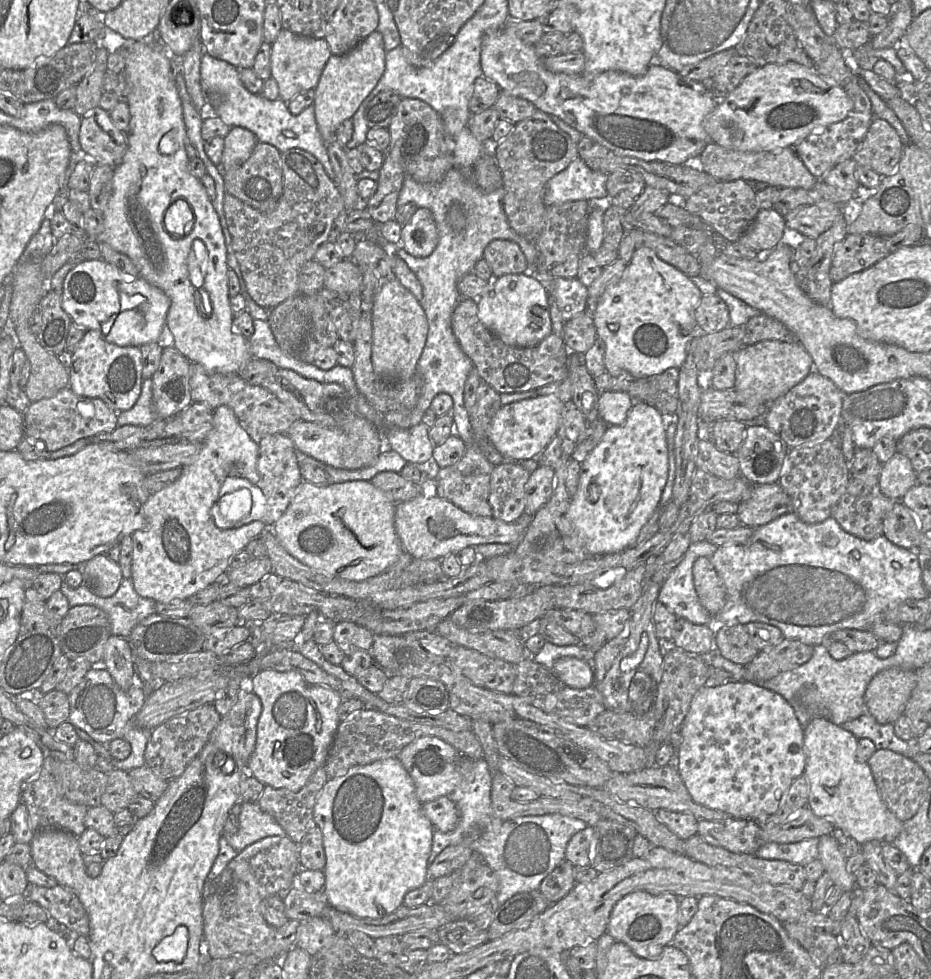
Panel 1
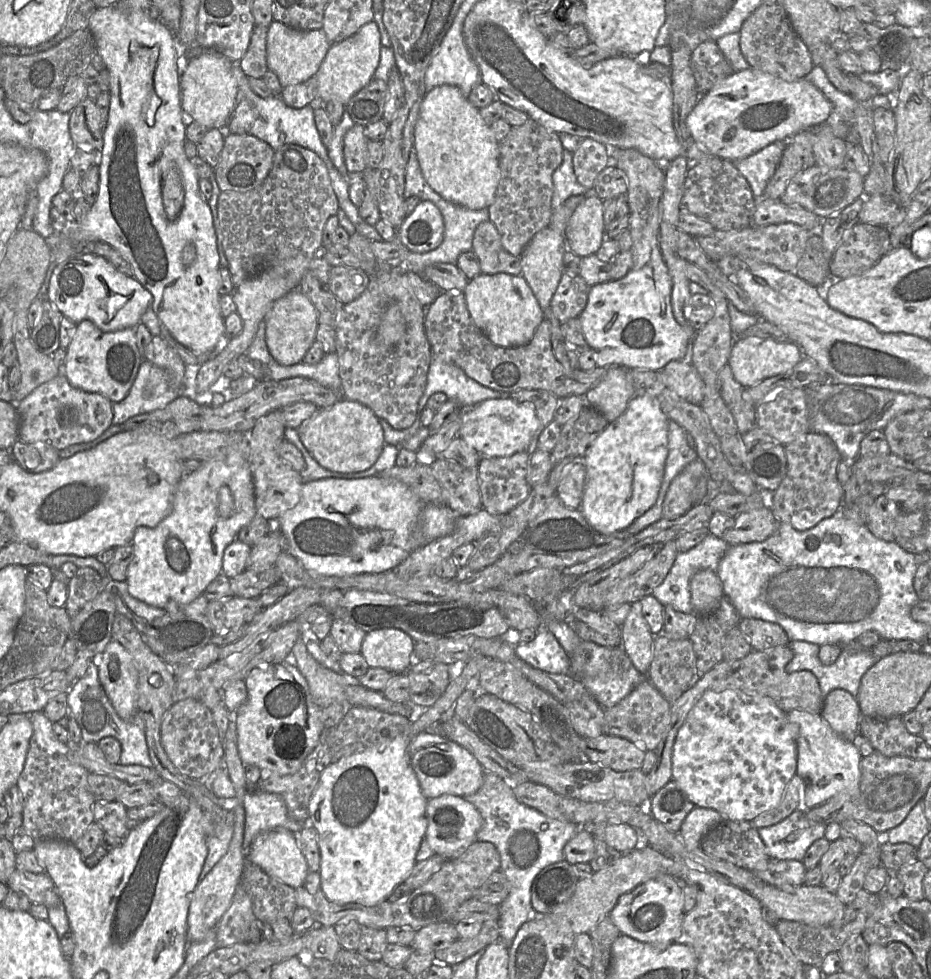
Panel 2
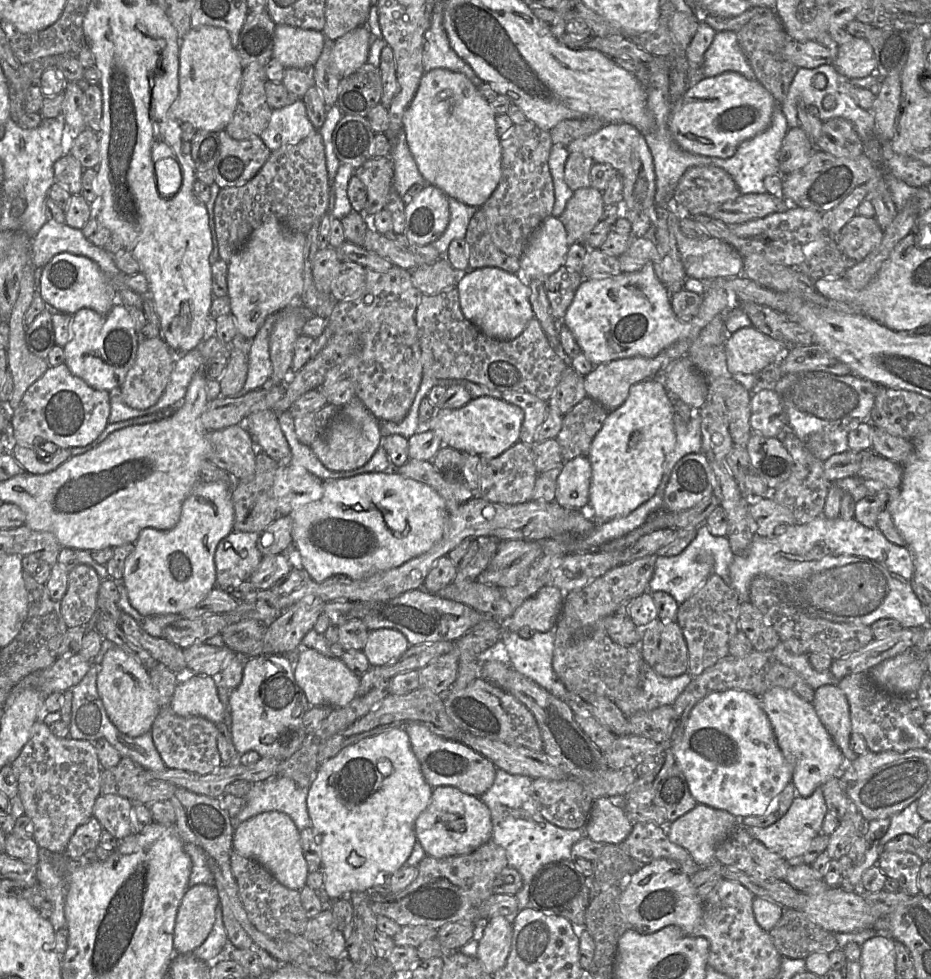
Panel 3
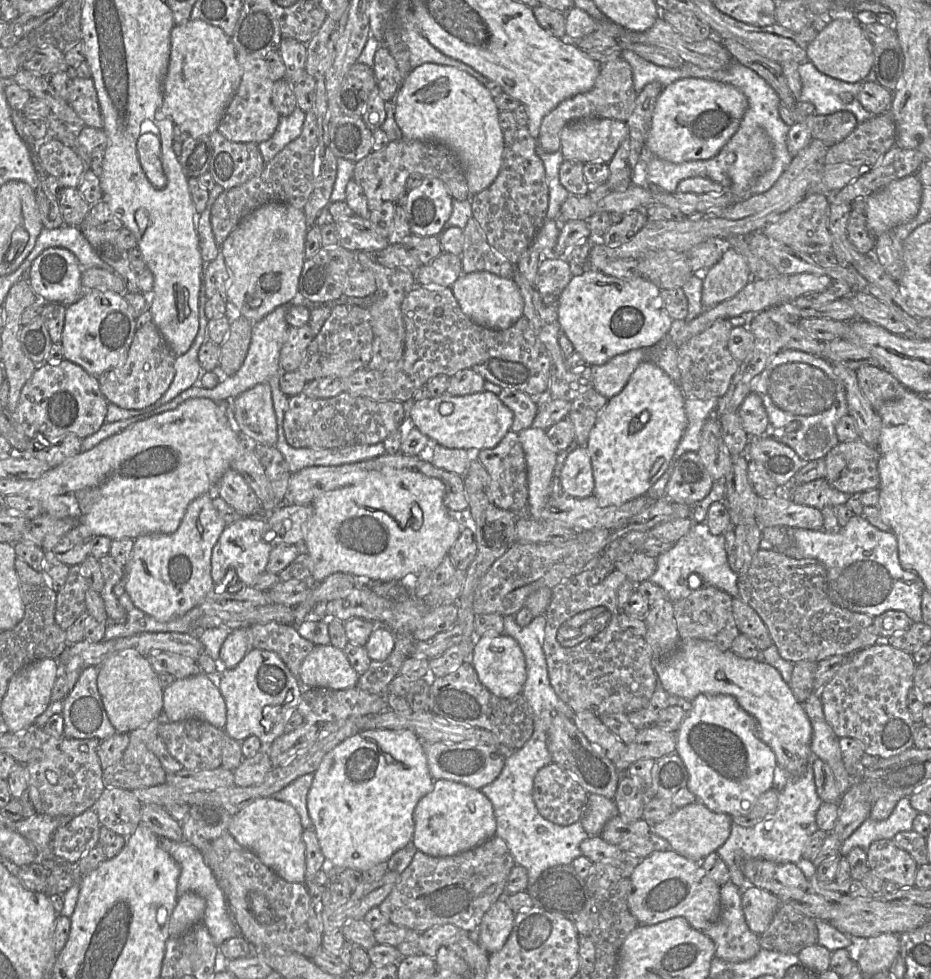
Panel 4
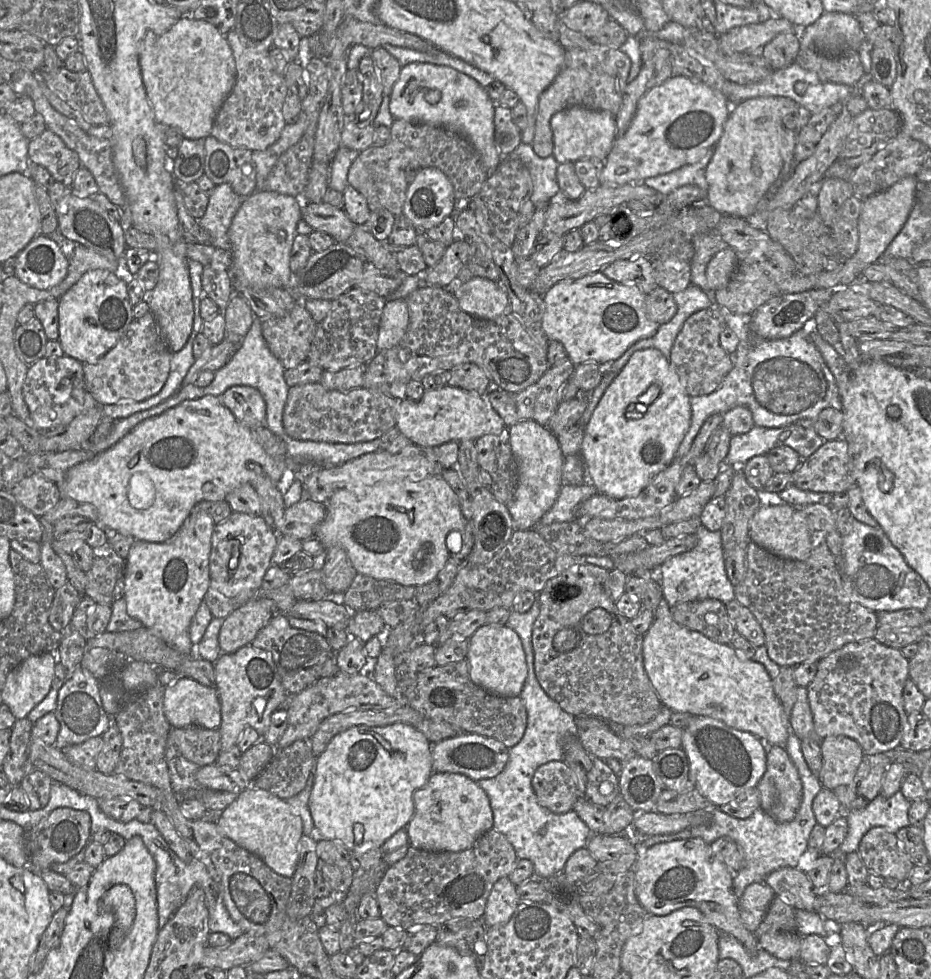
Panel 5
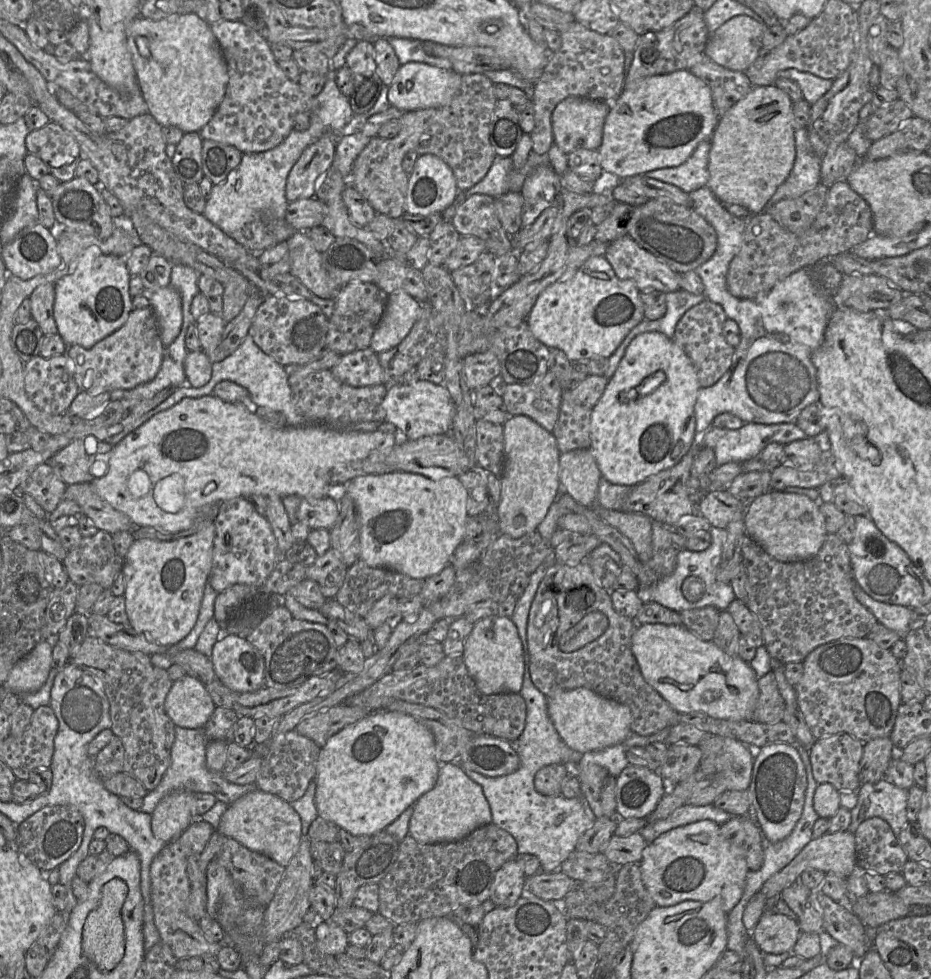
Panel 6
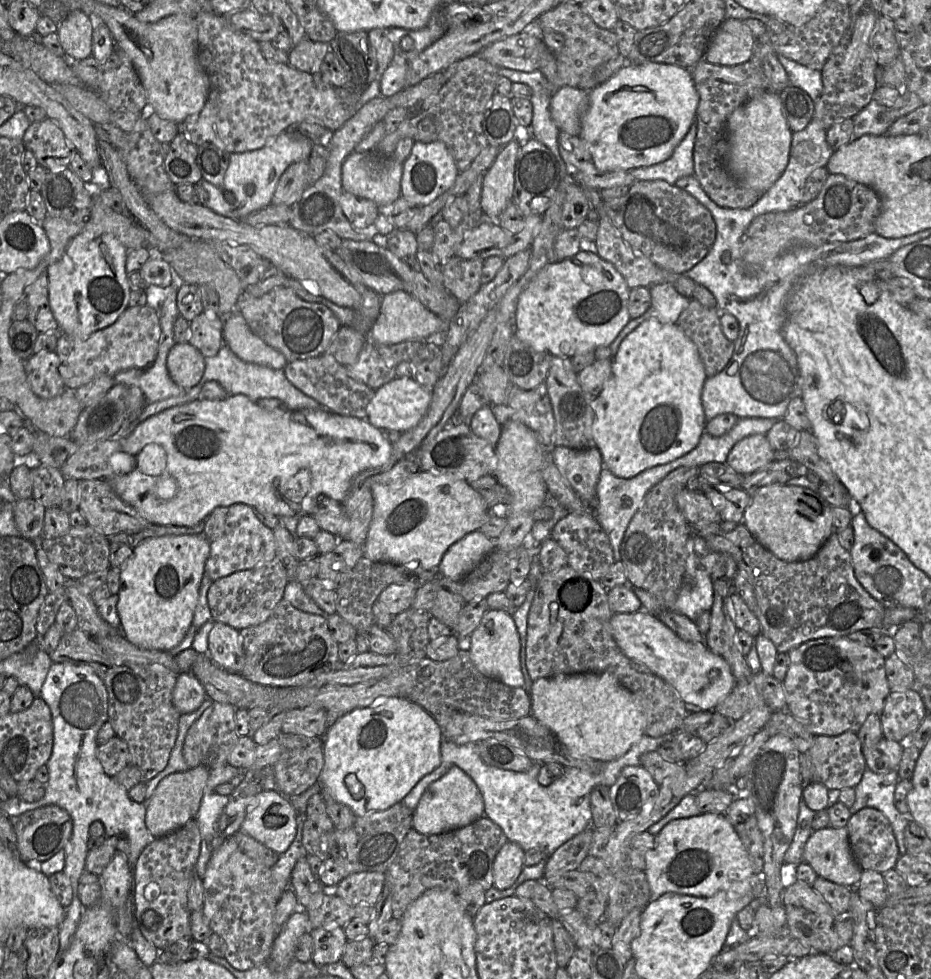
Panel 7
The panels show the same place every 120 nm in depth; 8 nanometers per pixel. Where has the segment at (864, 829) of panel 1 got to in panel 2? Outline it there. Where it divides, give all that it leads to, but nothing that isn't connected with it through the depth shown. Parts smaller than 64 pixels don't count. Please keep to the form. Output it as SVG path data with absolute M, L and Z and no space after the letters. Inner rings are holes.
M791 710L787 712L787 717L798 726L796 775L806 784L802 807L810 810L839 792L857 796L862 756L852 741L839 736L820 714Z

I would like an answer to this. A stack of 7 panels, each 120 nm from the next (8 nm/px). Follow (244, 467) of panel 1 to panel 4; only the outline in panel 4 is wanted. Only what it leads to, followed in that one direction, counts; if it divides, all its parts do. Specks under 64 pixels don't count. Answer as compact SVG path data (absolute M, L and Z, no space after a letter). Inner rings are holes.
M207 492L198 496L197 498L195 498L193 501L189 503L179 527L172 534L149 534L149 535L142 535L134 539L133 549L131 551L131 554L127 563L124 566L125 592L129 595L134 606L160 622L166 622L172 619L182 617L193 607L199 606L201 601L205 598L206 594L214 586L212 576L211 576L212 549L214 545L217 543L221 533L223 532L226 526L227 525L225 521L220 517L217 510L213 506L211 493Z

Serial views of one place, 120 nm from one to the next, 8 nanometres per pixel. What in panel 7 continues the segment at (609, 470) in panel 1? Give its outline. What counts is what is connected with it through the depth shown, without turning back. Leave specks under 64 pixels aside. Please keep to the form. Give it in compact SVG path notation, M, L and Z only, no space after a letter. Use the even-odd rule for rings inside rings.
M653 317L630 332L612 357L611 374L593 401L592 433L603 467L629 479L693 450L706 426L701 401L706 378L696 345L676 323L662 324Z

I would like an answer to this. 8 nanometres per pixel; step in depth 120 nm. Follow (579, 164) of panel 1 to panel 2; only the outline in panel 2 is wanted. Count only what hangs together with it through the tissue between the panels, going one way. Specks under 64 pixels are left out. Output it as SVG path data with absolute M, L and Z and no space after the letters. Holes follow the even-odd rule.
M563 150L563 159L560 166L553 172L553 196L551 201L552 211L572 196L587 196L592 190L582 186L574 173L573 153Z

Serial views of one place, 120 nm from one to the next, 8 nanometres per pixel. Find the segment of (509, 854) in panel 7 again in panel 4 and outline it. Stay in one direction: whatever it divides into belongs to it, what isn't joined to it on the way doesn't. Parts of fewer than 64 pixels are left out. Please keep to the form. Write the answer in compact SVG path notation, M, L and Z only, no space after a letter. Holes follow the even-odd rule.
M507 893L487 910L480 923L479 944L490 954L506 943L514 925L515 912L506 902Z

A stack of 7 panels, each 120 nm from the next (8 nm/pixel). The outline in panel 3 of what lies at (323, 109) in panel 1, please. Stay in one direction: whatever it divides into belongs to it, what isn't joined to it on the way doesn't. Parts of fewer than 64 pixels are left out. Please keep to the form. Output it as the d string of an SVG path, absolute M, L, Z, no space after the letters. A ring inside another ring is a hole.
M367 26L358 27L337 39L332 48L332 62L338 74L346 77L367 62L373 35Z

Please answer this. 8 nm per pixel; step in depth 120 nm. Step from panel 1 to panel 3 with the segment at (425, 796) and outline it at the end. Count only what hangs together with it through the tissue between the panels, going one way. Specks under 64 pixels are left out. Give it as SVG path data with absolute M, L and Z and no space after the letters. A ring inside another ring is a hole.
M408 722L405 730L422 774L432 788L452 786L466 794L480 797L493 785L497 768L489 759L467 745L458 740L444 739L418 722Z

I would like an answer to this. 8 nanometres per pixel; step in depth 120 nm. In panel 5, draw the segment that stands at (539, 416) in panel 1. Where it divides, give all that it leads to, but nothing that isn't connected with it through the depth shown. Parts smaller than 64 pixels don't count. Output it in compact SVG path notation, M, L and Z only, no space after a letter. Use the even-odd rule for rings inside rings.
M446 385L437 390L424 392L418 401L408 398L399 401L396 426L399 432L411 443L435 448L451 441L476 441L488 434L500 434L505 423L502 417L491 407L485 395L474 391Z

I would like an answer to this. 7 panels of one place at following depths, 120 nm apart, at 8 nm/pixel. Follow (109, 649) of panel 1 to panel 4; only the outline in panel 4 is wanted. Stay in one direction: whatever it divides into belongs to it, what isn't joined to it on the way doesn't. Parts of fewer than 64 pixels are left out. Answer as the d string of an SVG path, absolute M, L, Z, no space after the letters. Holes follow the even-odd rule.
M125 649L115 652L96 667L98 692L108 719L118 733L128 734L158 718L163 710L163 689L146 656Z

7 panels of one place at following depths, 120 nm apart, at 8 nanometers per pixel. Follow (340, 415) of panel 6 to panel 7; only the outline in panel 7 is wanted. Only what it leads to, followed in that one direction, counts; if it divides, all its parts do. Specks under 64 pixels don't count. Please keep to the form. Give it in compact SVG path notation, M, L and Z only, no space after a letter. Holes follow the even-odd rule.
M321 354L305 360L288 362L284 373L293 386L331 412L366 419L367 406L373 398L375 390L349 377L346 367L338 363L332 356Z

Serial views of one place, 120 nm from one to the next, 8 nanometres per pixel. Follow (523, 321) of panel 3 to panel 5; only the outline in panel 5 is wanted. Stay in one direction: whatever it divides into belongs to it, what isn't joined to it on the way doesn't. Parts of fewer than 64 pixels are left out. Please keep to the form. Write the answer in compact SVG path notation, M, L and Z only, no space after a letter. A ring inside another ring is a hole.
M474 277L452 287L460 308L467 314L485 320L494 320L510 311L509 297L498 281Z

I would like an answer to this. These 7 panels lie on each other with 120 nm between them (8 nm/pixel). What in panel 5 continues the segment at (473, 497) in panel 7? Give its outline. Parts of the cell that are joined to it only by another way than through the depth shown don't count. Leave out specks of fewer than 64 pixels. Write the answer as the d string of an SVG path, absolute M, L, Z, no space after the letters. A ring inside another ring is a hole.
M431 476L419 481L403 481L403 480L381 480L367 486L347 486L335 490L325 502L326 516L314 530L314 536L321 542L326 551L333 546L342 546L350 561L352 562L357 573L361 573L375 579L389 580L406 586L423 585L433 580L438 572L444 567L451 553L446 546L446 537L451 531L459 531L462 538L461 550L465 547L465 524L466 518L462 514L459 499L450 485L441 476Z

